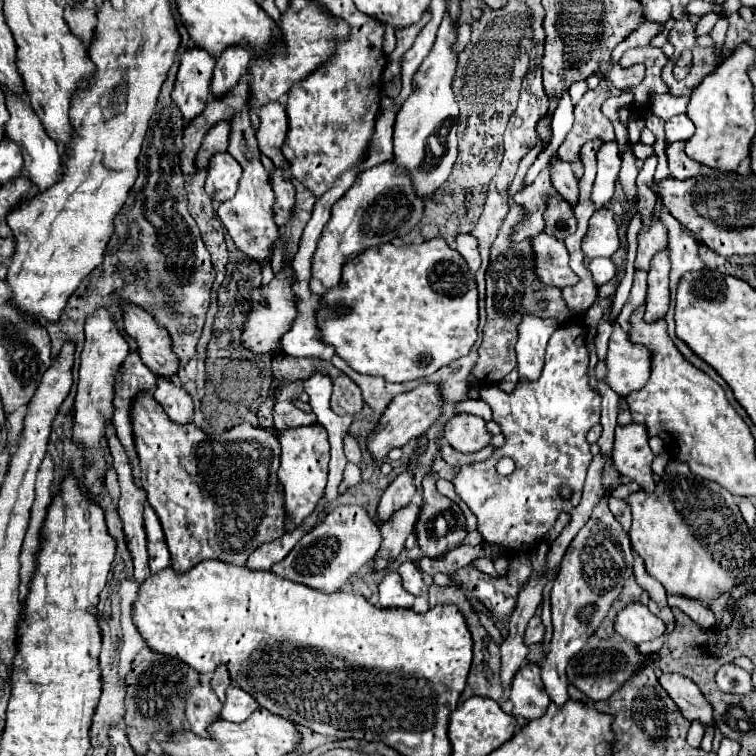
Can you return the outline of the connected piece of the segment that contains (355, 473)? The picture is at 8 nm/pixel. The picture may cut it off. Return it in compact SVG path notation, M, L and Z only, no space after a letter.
M347 464L345 466L345 474L343 474L343 482L341 482L341 486L339 486L339 494L343 494L347 488L351 488L351 486L357 486L359 482L361 482L363 478L361 478L361 470L359 470L359 466L355 466L355 464Z

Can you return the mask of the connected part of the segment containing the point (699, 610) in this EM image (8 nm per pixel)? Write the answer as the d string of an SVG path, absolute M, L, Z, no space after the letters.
M669 596L669 606L677 606L681 608L689 618L693 618L703 630L715 630L717 622L715 622L715 616L711 614L709 608L705 608L703 604L699 604L697 600L691 600L687 602L687 598L683 596Z

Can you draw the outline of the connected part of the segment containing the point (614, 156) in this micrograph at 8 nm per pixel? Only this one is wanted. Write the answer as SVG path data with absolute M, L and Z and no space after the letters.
M605 142L599 152L597 152L597 178L595 186L591 192L591 202L595 210L601 210L611 204L617 174L621 168L621 158L619 158L619 148L617 142Z

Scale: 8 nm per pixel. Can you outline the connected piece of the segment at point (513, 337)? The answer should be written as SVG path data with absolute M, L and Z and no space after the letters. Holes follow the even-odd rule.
M529 150L525 154L525 158L521 160L517 176L515 176L513 184L509 186L509 214L499 230L497 240L491 246L491 262L487 268L487 324L483 328L483 344L479 348L479 360L477 360L475 370L473 370L475 378L483 384L497 384L511 370L517 368L515 342L517 342L517 326L523 320L523 314L531 314L531 316L539 316L539 318L553 318L553 320L567 320L571 316L571 312L567 310L567 306L563 302L559 288L547 286L547 288L535 290L537 274L535 274L535 252L531 246L531 238L525 238L521 242L511 240L517 222L525 220L525 216L527 216L523 206L515 204L513 196L517 192L525 190L527 170L531 168L531 164L535 162L537 156L539 154L533 154L533 150ZM543 298L547 298L547 310L541 310L537 306L537 302Z

